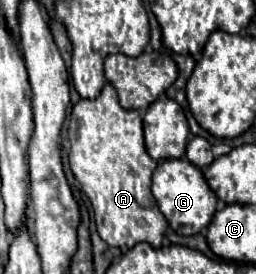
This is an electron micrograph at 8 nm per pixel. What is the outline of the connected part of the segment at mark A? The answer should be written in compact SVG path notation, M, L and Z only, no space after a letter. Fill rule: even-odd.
M107 83L97 99L81 99L69 119L69 167L79 181L83 193L89 197L95 213L95 225L99 237L109 247L133 247L141 241L147 241L151 247L161 247L163 233L167 229L167 221L163 213L159 211L153 195L151 195L151 175L157 167L157 161L153 161L145 151L143 141L143 121L137 111L127 111L119 105L117 91Z

